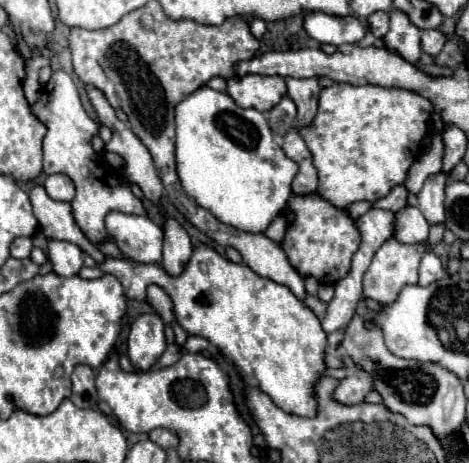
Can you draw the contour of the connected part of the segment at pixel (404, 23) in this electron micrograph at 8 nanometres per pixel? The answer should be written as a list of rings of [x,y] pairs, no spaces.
[[[394,9],[390,13],[390,31],[384,37],[384,43],[388,49],[394,49],[400,53],[406,61],[418,63],[420,59],[420,29],[400,13],[400,9]]]

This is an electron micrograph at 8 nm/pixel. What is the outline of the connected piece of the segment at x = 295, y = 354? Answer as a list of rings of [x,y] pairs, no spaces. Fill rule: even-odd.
[[[198,245],[194,249],[194,255],[190,257],[188,267],[178,277],[170,277],[158,265],[140,265],[130,259],[108,257],[98,267],[104,273],[116,275],[124,287],[126,297],[132,297],[138,301],[146,299],[146,287],[150,283],[164,287],[164,291],[170,295],[174,303],[174,315],[188,335],[200,335],[208,339],[212,345],[216,345],[228,359],[234,361],[234,365],[240,367],[242,378],[244,371],[254,375],[254,379],[258,381],[258,387],[264,393],[268,393],[268,397],[272,397],[272,401],[286,413],[300,415],[300,417],[312,417],[312,413],[316,413],[316,397],[312,397],[312,381],[320,381],[320,377],[324,377],[324,371],[328,369],[324,361],[328,335],[324,333],[320,319],[314,315],[314,311],[308,309],[304,301],[300,301],[286,285],[260,277],[248,265],[232,263],[206,245]]]

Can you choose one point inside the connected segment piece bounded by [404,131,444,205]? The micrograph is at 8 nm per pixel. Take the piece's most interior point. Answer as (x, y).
(431, 162)

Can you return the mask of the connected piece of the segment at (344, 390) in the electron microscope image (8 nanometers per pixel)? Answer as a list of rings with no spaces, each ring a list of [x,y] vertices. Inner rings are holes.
[[[356,367],[346,379],[340,381],[332,397],[346,405],[356,405],[356,403],[362,403],[370,391],[372,391],[372,377],[368,377],[364,369]]]

